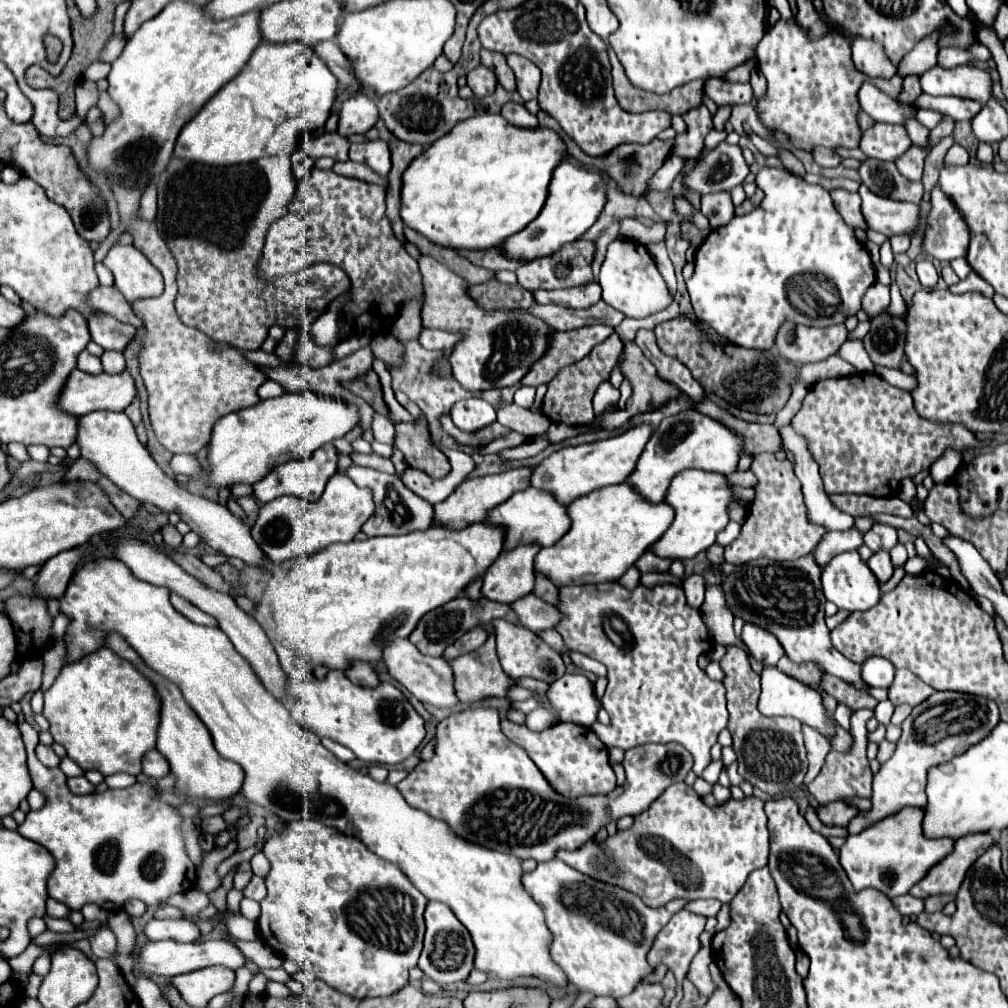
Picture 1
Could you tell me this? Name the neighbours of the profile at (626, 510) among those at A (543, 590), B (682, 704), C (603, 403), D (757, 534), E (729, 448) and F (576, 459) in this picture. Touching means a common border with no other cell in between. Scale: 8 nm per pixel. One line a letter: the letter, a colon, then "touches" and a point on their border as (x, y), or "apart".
A: touches (548, 578)
B: touches (588, 583)
C: apart
D: apart
E: touches (642, 495)
F: touches (596, 489)

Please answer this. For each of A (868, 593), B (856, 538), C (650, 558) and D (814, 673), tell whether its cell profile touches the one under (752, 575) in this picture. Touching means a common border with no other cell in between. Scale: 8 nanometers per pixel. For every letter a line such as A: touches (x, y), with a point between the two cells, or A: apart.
A: touches (821, 584)
B: touches (816, 561)
C: apart
D: touches (800, 662)

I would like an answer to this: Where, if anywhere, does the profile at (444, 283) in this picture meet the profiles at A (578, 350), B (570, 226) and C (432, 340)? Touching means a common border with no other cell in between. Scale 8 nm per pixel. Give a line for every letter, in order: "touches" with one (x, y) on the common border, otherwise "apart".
A: touches (540, 357)
B: apart
C: touches (444, 330)

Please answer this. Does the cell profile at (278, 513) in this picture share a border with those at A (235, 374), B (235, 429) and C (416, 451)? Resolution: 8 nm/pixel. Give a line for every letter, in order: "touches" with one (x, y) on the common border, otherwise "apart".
A: apart
B: apart
C: apart

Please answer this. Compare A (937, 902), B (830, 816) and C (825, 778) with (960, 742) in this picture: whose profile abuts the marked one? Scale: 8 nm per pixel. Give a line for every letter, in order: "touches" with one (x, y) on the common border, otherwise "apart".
A: apart
B: touches (852, 819)
C: touches (871, 786)

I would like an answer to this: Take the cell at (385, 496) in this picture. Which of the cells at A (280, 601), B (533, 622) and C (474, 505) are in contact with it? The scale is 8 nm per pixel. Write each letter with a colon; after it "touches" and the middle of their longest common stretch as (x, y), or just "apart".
A: touches (401, 534)
B: apart
C: touches (434, 514)

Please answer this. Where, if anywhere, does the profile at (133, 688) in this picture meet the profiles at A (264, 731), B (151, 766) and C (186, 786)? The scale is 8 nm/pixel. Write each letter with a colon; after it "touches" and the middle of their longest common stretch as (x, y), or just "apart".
A: touches (84, 654)
B: touches (143, 756)
C: touches (148, 680)

